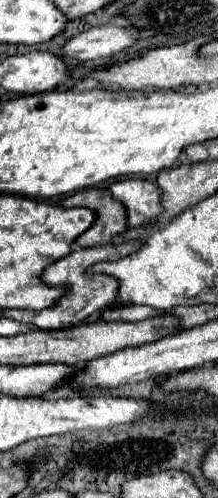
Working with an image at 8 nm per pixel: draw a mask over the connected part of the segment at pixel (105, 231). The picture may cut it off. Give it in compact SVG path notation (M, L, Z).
M86 189L62 199L62 207L86 207L96 213L96 219L90 229L86 229L76 243L80 247L108 245L112 239L118 239L120 233L128 229L126 209L110 197L108 189Z

